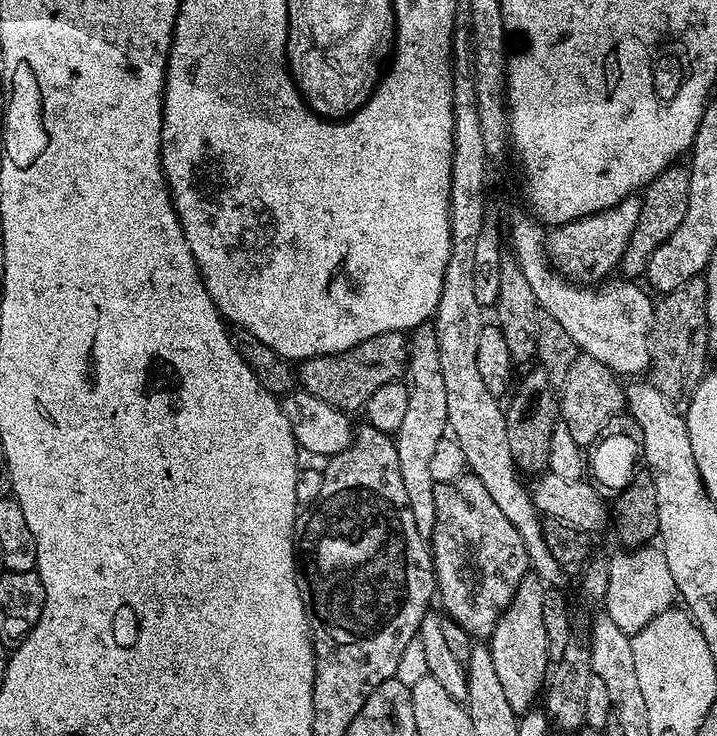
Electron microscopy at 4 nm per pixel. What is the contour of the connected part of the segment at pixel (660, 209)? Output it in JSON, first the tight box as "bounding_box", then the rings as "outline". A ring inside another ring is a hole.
{"bounding_box":[619,166,690,278],"outline":[[[665,166],[648,185],[642,189],[640,196],[640,213],[638,224],[630,234],[630,240],[624,251],[624,259],[620,261],[619,271],[624,271],[628,278],[640,278],[645,275],[650,254],[658,250],[658,246],[667,244],[670,234],[682,226],[682,218],[686,218],[686,206],[690,206],[690,174],[688,168]]]}

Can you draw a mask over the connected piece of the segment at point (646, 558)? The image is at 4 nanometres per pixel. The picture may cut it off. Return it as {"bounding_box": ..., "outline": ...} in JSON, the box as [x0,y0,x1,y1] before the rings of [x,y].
{"bounding_box":[602,544,678,634],"outline":[[[654,544],[622,550],[608,563],[607,594],[602,598],[605,615],[623,632],[635,634],[659,613],[671,607],[678,593],[667,565],[665,552]]]}

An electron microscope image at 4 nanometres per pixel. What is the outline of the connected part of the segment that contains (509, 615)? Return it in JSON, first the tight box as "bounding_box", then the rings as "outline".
{"bounding_box":[490,574,550,714],"outline":[[[529,574],[518,586],[510,606],[498,618],[490,637],[490,647],[494,658],[494,671],[502,682],[502,691],[510,706],[518,714],[523,714],[541,699],[544,685],[550,671],[550,661],[546,650],[546,625],[542,619],[542,598],[546,585],[539,576]]]}

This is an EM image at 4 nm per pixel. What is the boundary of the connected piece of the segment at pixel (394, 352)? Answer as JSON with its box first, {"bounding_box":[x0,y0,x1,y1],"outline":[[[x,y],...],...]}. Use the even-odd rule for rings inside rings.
{"bounding_box":[298,332,408,414],"outline":[[[403,332],[378,334],[345,352],[315,356],[298,364],[298,384],[303,391],[322,398],[330,406],[349,414],[359,413],[374,390],[405,375],[408,366],[408,341]]]}

